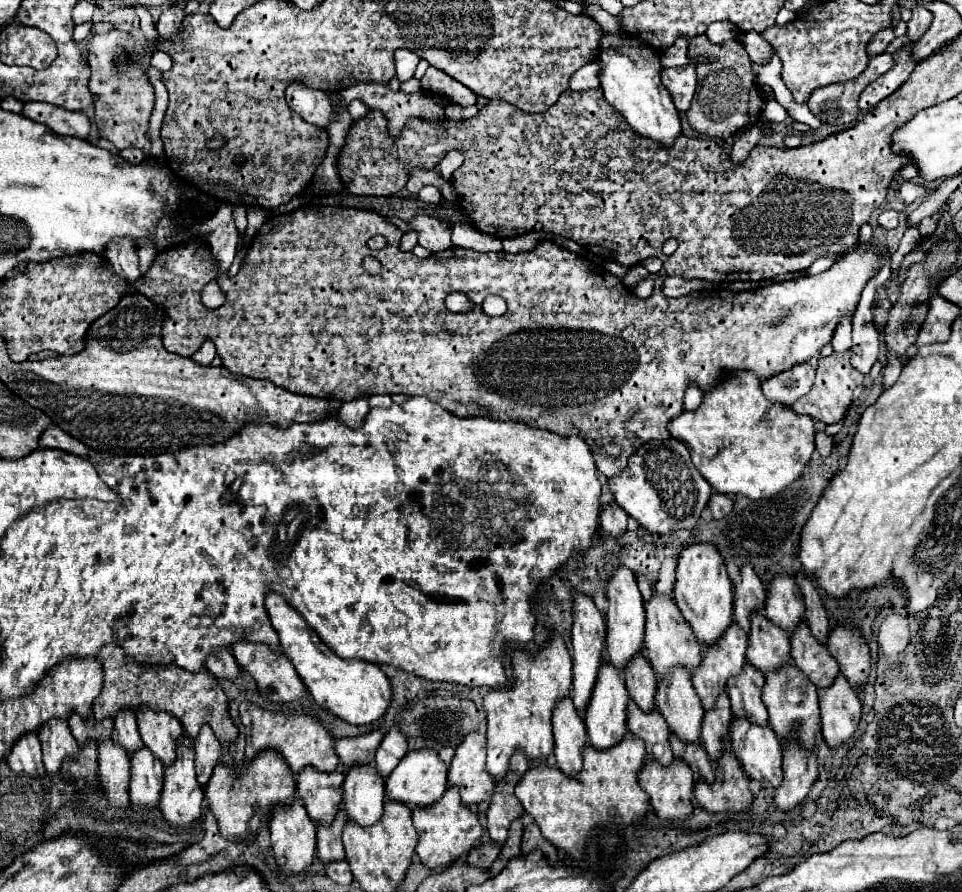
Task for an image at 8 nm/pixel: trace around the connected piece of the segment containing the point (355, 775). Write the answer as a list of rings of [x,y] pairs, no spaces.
[[[373,766],[351,768],[343,782],[343,812],[359,826],[373,826],[385,804],[385,786]]]

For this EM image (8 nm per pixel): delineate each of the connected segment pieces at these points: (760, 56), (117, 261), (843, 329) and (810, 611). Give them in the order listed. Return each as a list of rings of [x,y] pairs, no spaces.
[[[745,32],[741,38],[743,38],[743,48],[749,54],[751,62],[765,64],[769,60],[771,44],[759,32]]]
[[[129,238],[109,242],[109,246],[105,250],[105,256],[113,264],[115,272],[127,280],[127,284],[133,284],[133,280],[139,278],[137,248]]]
[[[851,318],[841,320],[831,339],[831,346],[835,352],[847,352],[851,348]]]
[[[803,574],[797,576],[797,584],[805,596],[805,618],[807,618],[807,624],[813,632],[813,636],[821,642],[821,644],[827,644],[827,636],[831,632],[831,626],[827,622],[827,614],[825,614],[825,608],[823,608],[823,602],[821,602],[821,596],[819,592],[815,590],[813,582],[809,578],[805,578]]]

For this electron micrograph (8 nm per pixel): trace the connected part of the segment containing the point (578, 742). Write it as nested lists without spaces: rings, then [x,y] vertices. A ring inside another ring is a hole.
[[[563,698],[553,710],[553,734],[555,734],[555,760],[563,774],[575,776],[583,768],[583,748],[587,746],[587,728],[581,716],[577,716],[571,698]]]

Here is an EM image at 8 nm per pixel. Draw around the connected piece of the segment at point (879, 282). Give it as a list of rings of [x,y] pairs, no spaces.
[[[879,272],[869,280],[869,284],[863,290],[863,296],[859,300],[857,312],[853,316],[853,348],[851,348],[851,364],[867,374],[871,366],[875,364],[879,356],[879,334],[873,324],[873,314],[871,314],[871,302],[875,298],[877,288],[883,286],[883,282],[889,280],[889,274]]]

